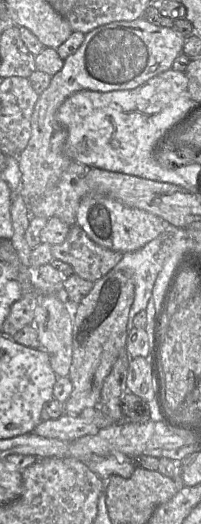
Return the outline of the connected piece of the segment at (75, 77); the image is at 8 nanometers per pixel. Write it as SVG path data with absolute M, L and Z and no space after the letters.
M143 18L132 21L115 21L101 25L87 34L80 48L63 60L57 50L45 47L35 56L36 69L50 76L49 86L40 94L34 106L31 117L31 136L25 149L18 156L18 165L21 172L22 194L29 201L35 201L51 190L62 173L69 167L72 160L65 154L64 148L67 132L57 119L57 111L62 103L72 94L80 90L109 92L114 90L134 89L149 79L172 68L175 58L183 52L185 37L171 27L154 25Z

